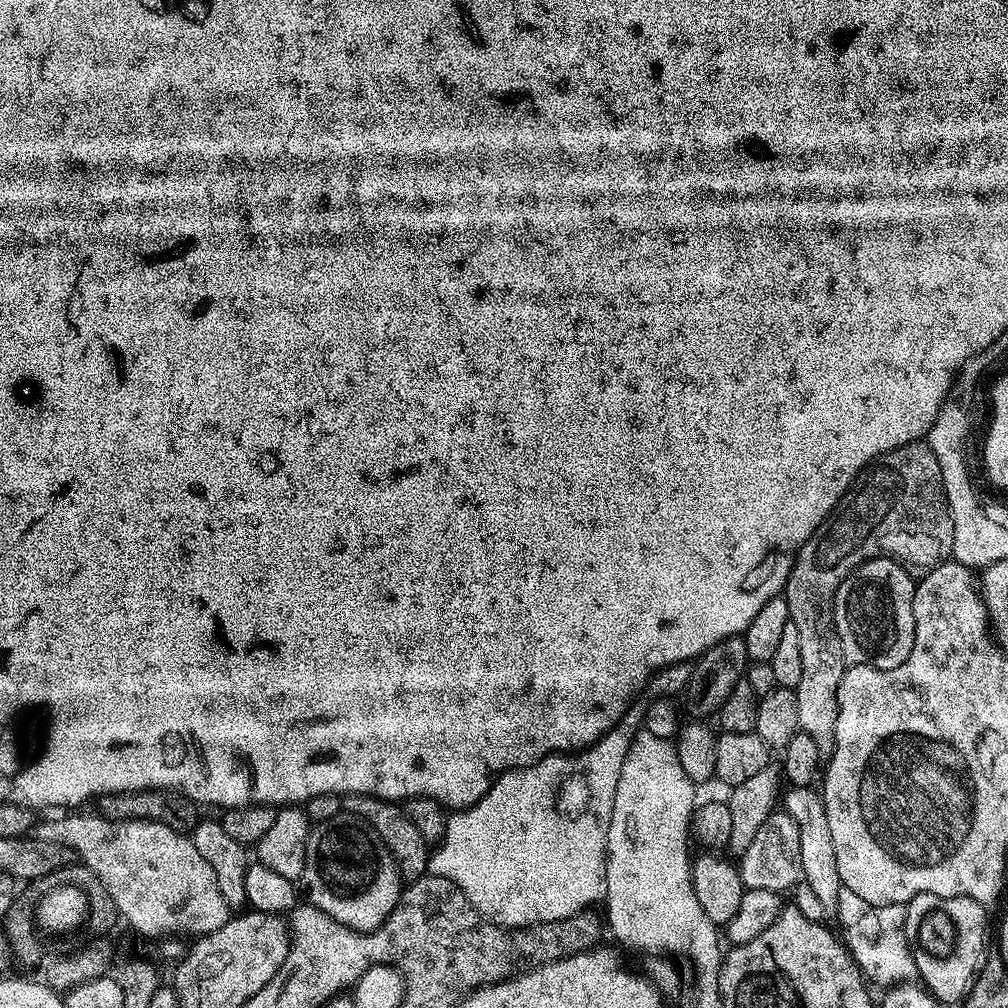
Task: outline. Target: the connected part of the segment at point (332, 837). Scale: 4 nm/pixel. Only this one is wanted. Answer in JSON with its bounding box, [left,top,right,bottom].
[300,814,402,932]

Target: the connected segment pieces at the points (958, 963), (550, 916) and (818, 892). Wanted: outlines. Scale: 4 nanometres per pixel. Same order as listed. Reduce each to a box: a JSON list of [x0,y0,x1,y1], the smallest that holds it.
[[904,894,988,1005],[428,702,645,928],[782,787,842,914]]

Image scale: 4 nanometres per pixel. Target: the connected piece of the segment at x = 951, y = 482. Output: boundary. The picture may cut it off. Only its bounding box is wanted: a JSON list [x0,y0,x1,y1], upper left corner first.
[926,398,994,570]

